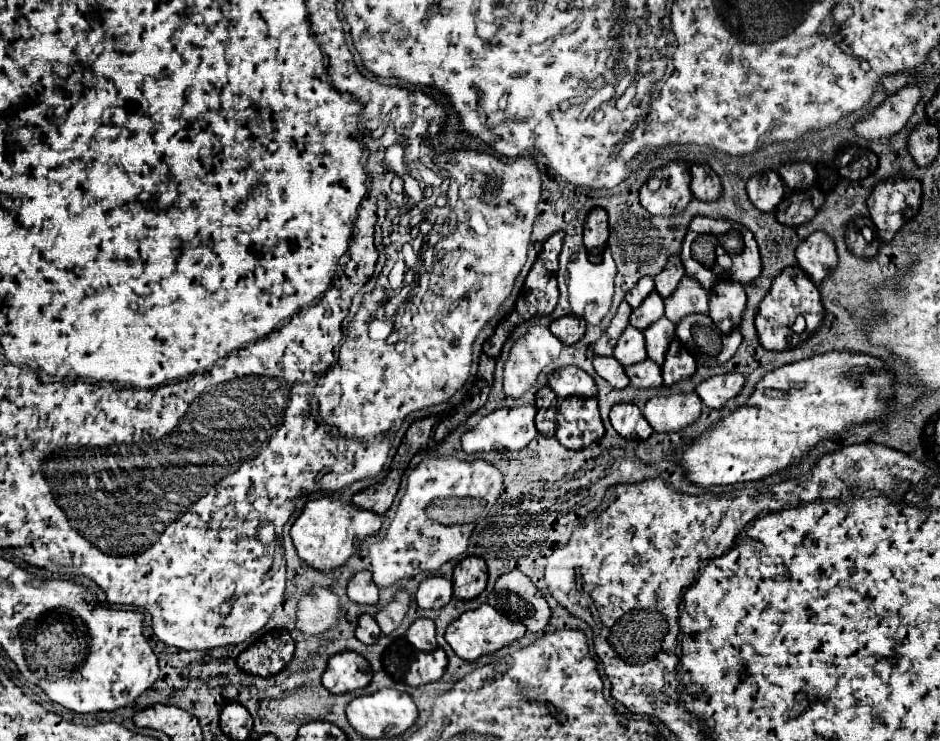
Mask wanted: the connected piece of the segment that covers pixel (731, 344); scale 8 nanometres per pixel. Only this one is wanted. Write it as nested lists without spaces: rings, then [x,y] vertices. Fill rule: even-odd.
[[[739,331],[731,333],[731,337],[723,337],[723,335],[721,335],[721,339],[723,339],[723,349],[721,349],[721,353],[713,359],[713,365],[727,363],[727,361],[737,353],[737,349],[739,349],[739,345],[741,345],[741,333],[739,333]]]

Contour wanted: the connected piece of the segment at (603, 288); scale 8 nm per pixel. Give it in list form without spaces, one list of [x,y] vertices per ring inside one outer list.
[[[581,249],[571,263],[567,265],[567,289],[569,289],[569,303],[571,311],[575,317],[583,317],[589,325],[599,325],[603,317],[611,309],[611,299],[613,299],[613,279],[615,279],[615,261],[611,257],[611,251],[607,249],[603,253],[601,263],[591,263],[587,259],[587,251]]]

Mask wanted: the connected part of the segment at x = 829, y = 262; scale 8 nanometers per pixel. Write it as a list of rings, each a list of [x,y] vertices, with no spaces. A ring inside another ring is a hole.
[[[813,233],[803,239],[797,247],[797,261],[815,285],[829,277],[839,263],[835,243],[825,233]]]

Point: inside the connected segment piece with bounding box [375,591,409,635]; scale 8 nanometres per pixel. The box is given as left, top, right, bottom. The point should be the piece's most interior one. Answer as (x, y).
(392, 616)

